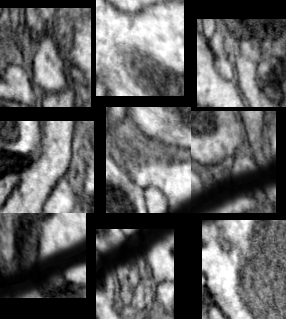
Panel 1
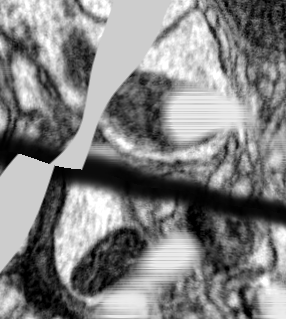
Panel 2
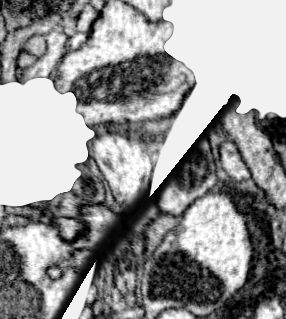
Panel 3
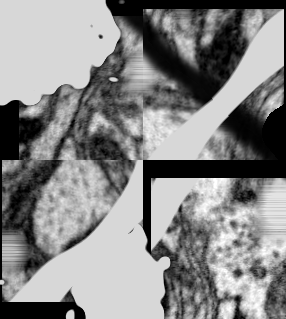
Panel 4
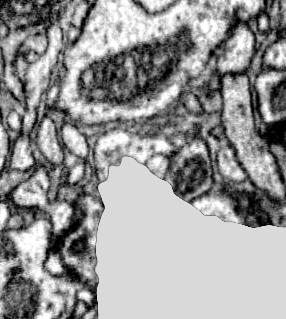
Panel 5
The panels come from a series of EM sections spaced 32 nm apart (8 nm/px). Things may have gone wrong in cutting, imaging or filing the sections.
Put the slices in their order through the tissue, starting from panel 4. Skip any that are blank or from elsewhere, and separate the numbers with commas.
4, 1, 3, 5, 2

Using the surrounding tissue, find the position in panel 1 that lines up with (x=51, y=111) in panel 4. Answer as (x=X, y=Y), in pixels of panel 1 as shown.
(x=43, y=151)

